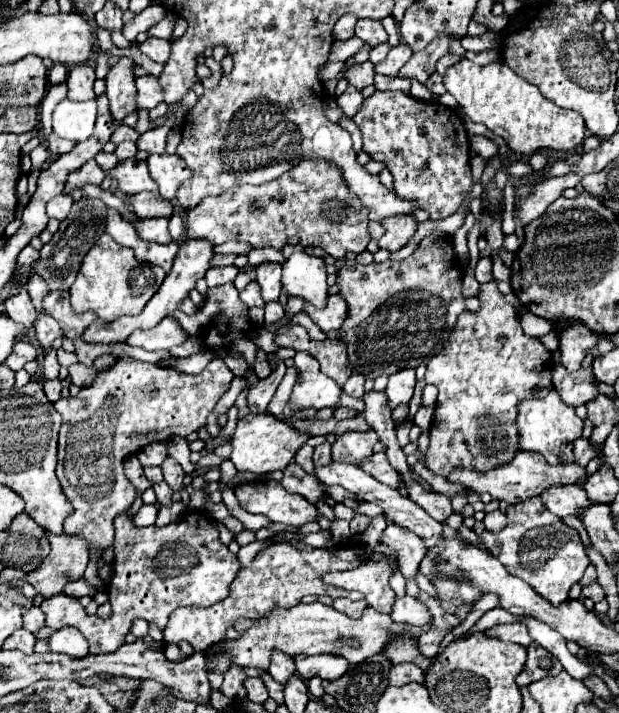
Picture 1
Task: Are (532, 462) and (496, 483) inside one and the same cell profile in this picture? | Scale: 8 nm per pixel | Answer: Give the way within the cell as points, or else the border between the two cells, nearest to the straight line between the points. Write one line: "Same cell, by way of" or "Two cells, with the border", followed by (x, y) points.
Same cell, by way of (510, 477)

